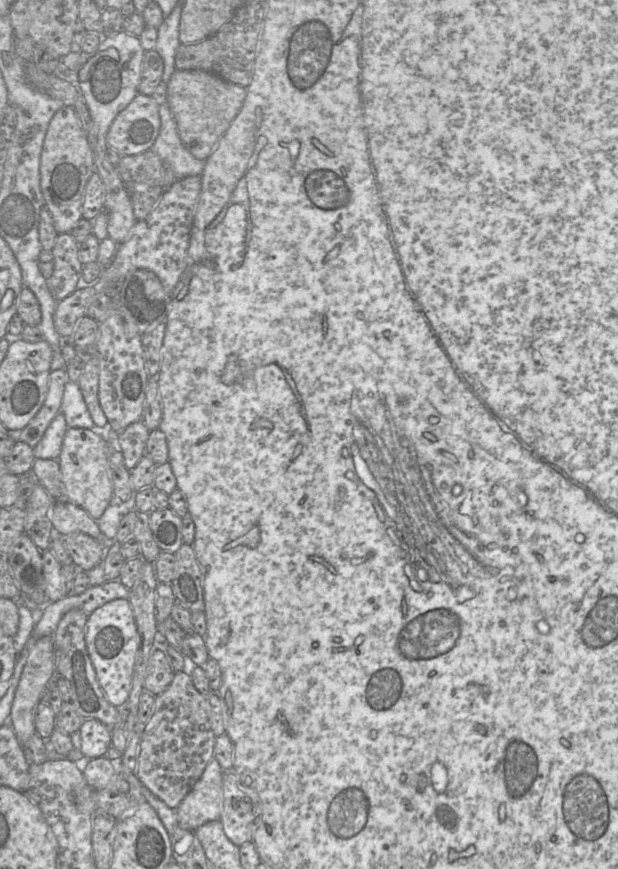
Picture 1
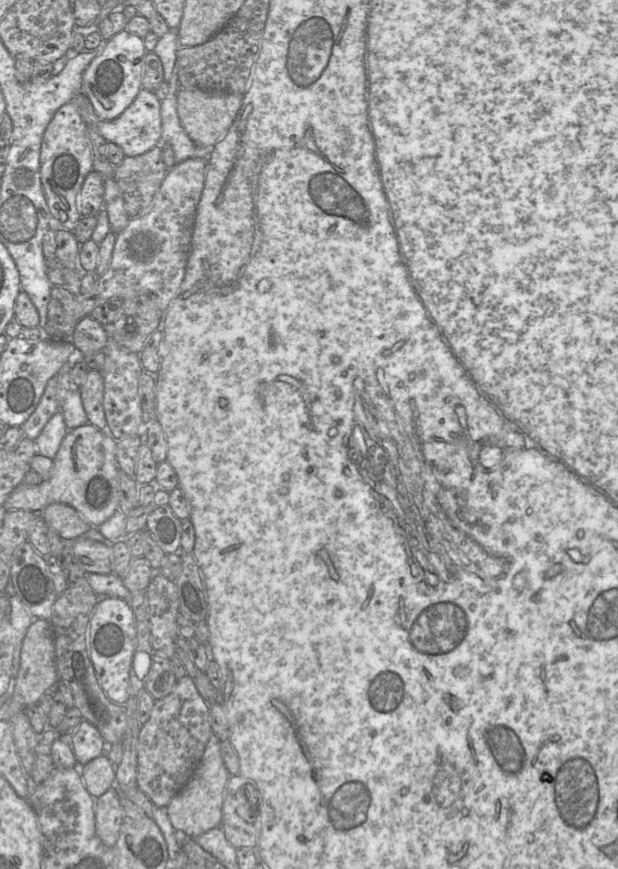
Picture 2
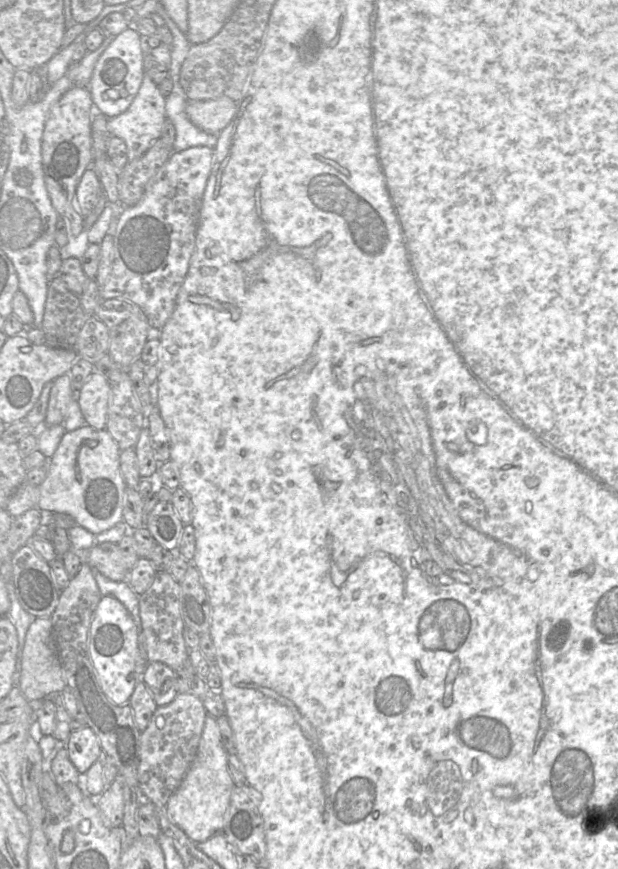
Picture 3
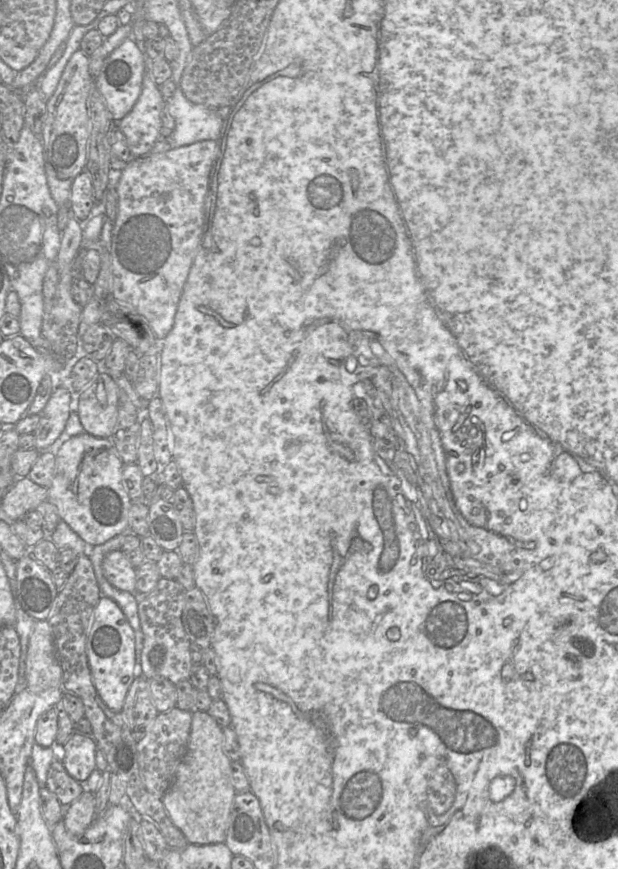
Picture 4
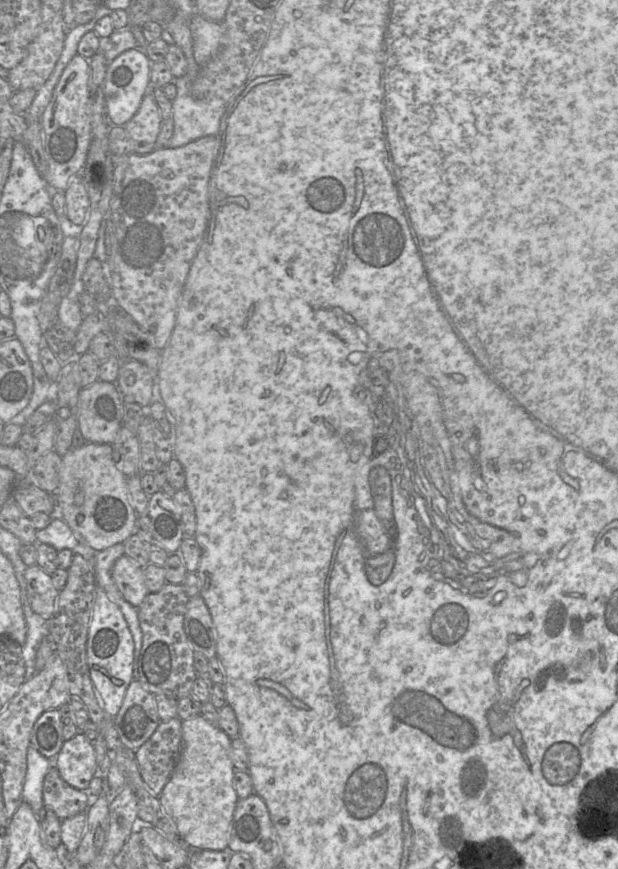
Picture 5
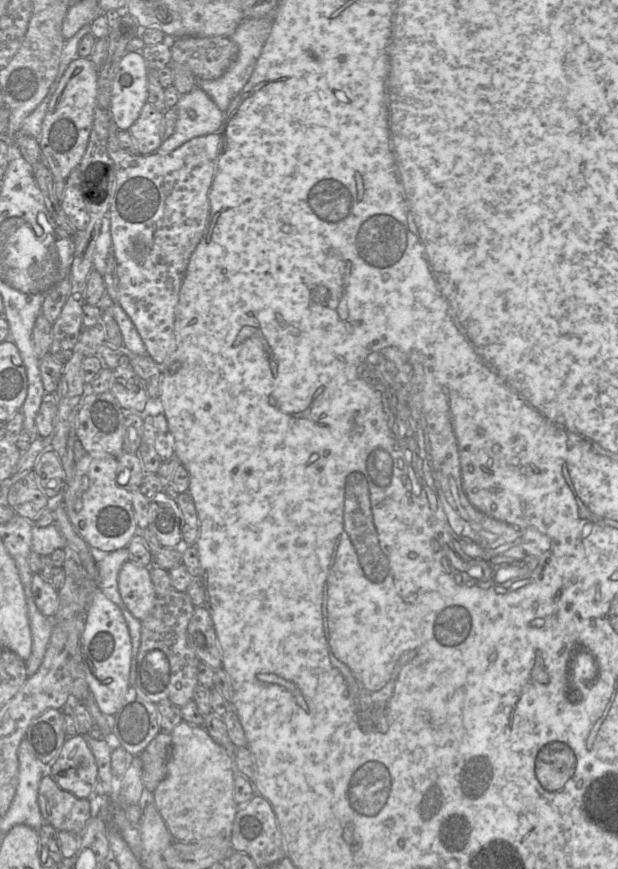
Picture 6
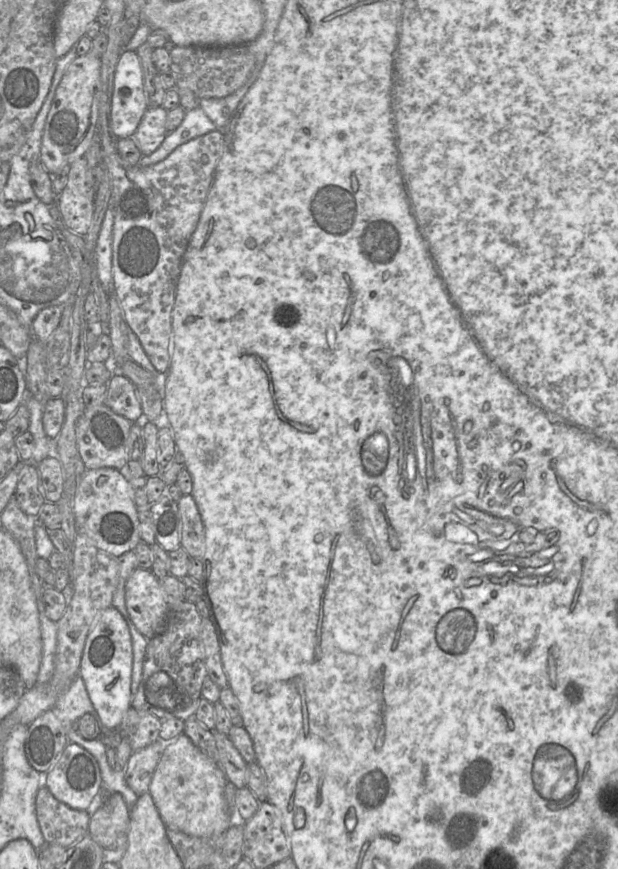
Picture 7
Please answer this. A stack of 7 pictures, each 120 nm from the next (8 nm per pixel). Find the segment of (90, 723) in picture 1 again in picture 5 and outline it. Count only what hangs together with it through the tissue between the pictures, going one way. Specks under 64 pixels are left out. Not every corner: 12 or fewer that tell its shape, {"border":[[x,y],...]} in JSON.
{"border":[[79,731],[64,741],[56,765],[85,791],[97,775],[94,745]]}

